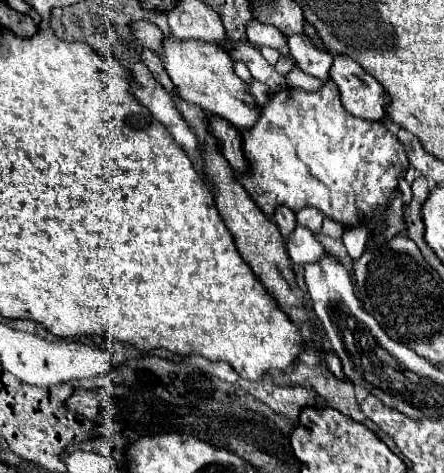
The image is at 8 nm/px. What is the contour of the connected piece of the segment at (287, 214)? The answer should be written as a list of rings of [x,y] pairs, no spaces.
[[[277,208],[277,212],[275,212],[275,222],[277,222],[277,226],[279,226],[279,230],[281,230],[281,234],[283,234],[285,238],[289,238],[289,236],[293,234],[295,226],[297,226],[297,222],[295,222],[295,212],[291,212],[289,208]]]

